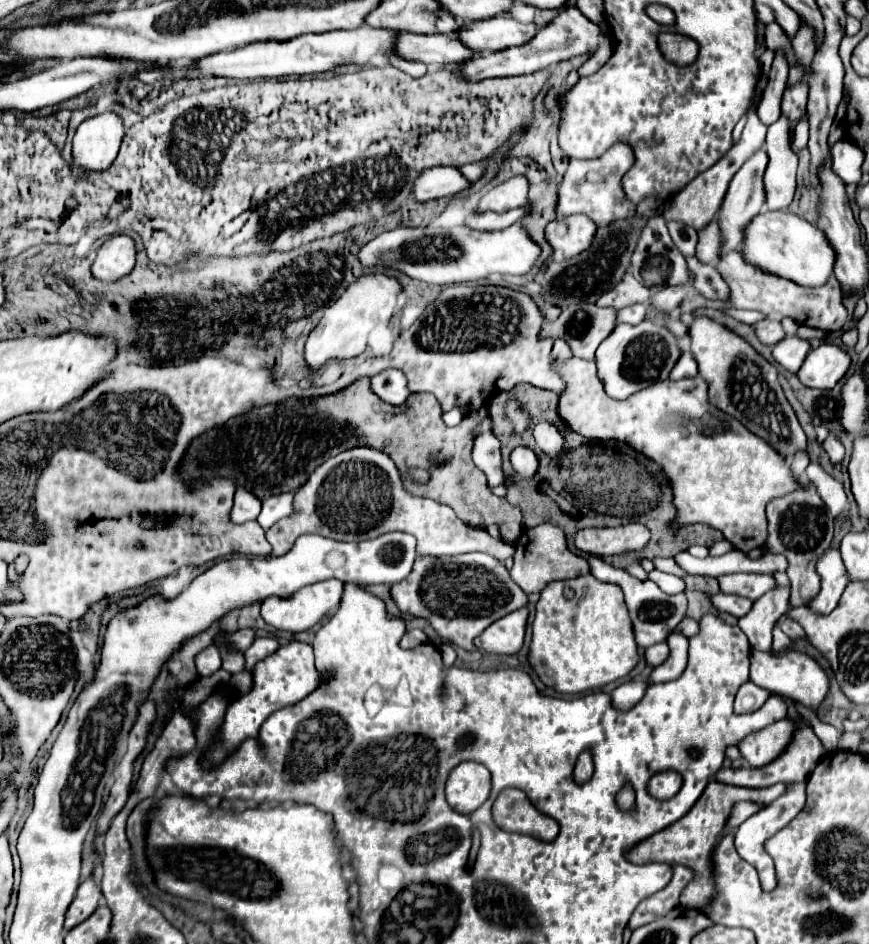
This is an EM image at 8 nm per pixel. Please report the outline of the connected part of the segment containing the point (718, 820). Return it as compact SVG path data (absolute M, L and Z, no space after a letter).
M710 781L702 793L702 797L696 801L696 805L674 825L662 829L660 833L648 837L646 841L638 843L634 849L630 849L626 853L628 861L636 863L636 865L646 865L646 863L668 863L670 867L674 865L684 865L688 869L692 869L694 877L692 881L684 887L682 895L680 895L680 905L684 907L700 907L704 903L710 901L712 897L712 877L710 877L710 853L716 845L716 841L724 835L724 823L730 815L730 809L736 801L740 799L750 799L750 801L758 801L758 803L772 803L776 797L780 797L784 793L784 783L778 785L770 785L770 787L760 787L760 789L750 789L750 787L736 787L736 785L724 785L718 781Z

